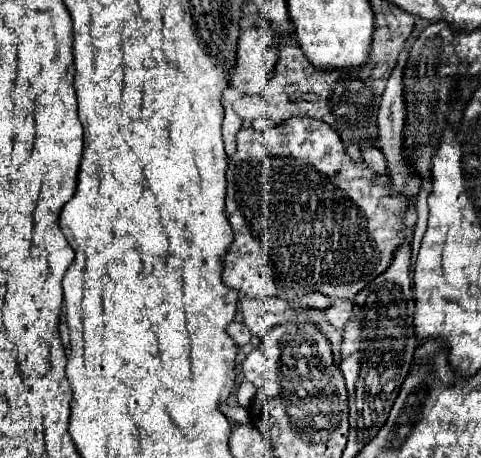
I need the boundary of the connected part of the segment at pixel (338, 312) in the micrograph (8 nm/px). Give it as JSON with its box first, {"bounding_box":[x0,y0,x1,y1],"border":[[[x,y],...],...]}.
{"bounding_box":[326,300,354,330],"border":[[[334,300],[334,304],[326,310],[328,322],[342,330],[346,326],[346,322],[352,318],[352,310],[354,310],[354,300]]]}

